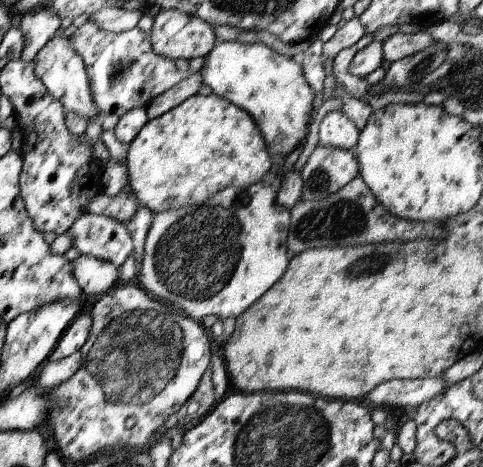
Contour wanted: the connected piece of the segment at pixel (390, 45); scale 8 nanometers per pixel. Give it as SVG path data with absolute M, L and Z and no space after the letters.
M425 29L417 34L394 34L381 44L383 58L394 63L428 49L435 42Z

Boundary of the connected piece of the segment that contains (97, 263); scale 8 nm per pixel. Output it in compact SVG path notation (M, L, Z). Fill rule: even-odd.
M82 253L71 264L74 265L75 280L84 297L100 298L108 294L112 290L112 286L119 283L118 267L110 262Z

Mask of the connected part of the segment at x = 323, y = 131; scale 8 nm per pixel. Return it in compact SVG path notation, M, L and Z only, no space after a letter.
M342 110L328 112L318 126L318 143L326 147L352 149L359 143L360 132Z

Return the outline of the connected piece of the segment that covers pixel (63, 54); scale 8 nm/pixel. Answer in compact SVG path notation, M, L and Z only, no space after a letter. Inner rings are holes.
M62 28L51 37L41 52L36 54L33 61L35 63L35 74L47 86L48 93L63 105L66 112L74 112L86 118L88 122L92 118L96 118L100 112L93 102L86 66L82 58L74 51L69 37L59 35L61 30Z

